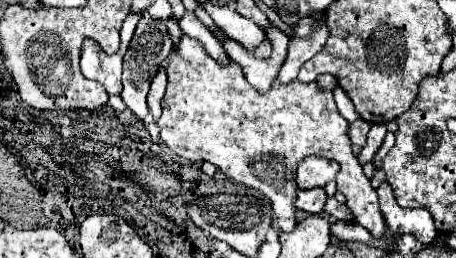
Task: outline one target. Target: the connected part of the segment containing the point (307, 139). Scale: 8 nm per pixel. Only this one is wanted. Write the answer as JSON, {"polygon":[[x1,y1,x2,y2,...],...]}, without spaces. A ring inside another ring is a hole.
{"polygon":[[186,34,172,48,166,72,168,72,168,88,162,98,162,116,158,118,156,124,160,128,160,138,164,140,164,144,178,156,182,156,188,162,210,162,218,166,230,180,268,196,272,210,278,218,278,226,284,232,290,232,296,222,296,210,294,210,294,194,298,192,296,164,306,156,322,156,328,160,336,160,340,164,336,184,338,190,346,196,346,206,356,214,356,222,364,226,374,238,380,238,384,234,384,220,378,210,378,194,376,190,372,190,370,180,364,176,356,154,350,148,350,138,346,134,350,124,340,116,332,92,322,90,316,80,308,84,302,84,298,80,282,84,280,80,274,80,270,90,262,94,248,84,240,64,236,62,228,62,226,66,220,64,212,56,208,56,202,42]]}

